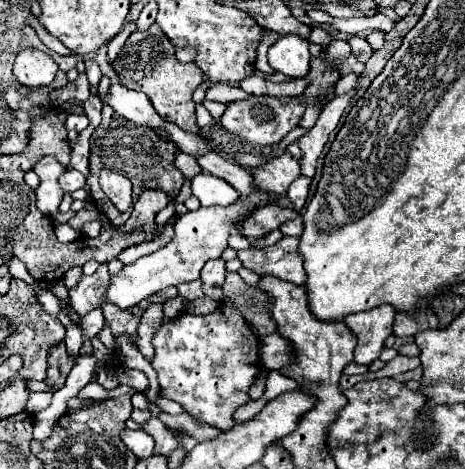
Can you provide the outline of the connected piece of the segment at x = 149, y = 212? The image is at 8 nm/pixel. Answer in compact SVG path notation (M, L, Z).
M143 191L137 201L133 203L133 213L131 217L127 219L127 229L123 231L133 231L133 227L141 227L141 225L147 225L147 227L153 227L155 223L155 213L161 211L163 207L167 207L167 199L165 199L165 193L163 191Z

